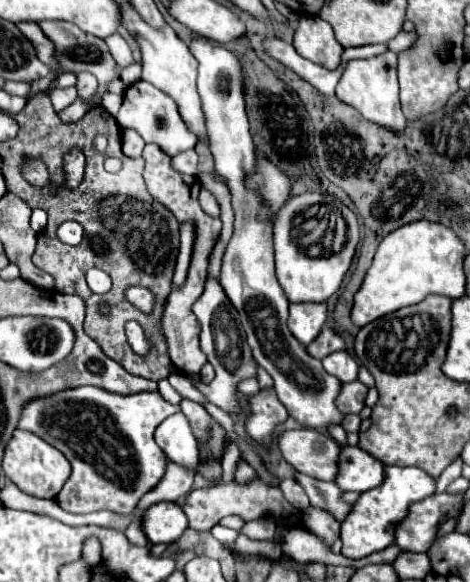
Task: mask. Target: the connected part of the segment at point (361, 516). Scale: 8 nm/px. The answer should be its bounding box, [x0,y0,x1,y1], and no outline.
[340,467,436,559]

